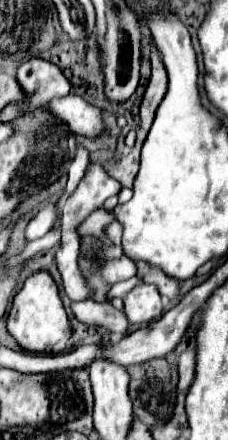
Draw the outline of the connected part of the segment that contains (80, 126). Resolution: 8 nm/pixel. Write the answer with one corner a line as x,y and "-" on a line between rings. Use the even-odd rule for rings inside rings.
69,94
63,98
53,98
47,104
47,112
59,122
67,124
71,134
75,136
85,136
85,138
95,140
101,134
105,134
101,108
97,108
95,104
87,102
81,96

